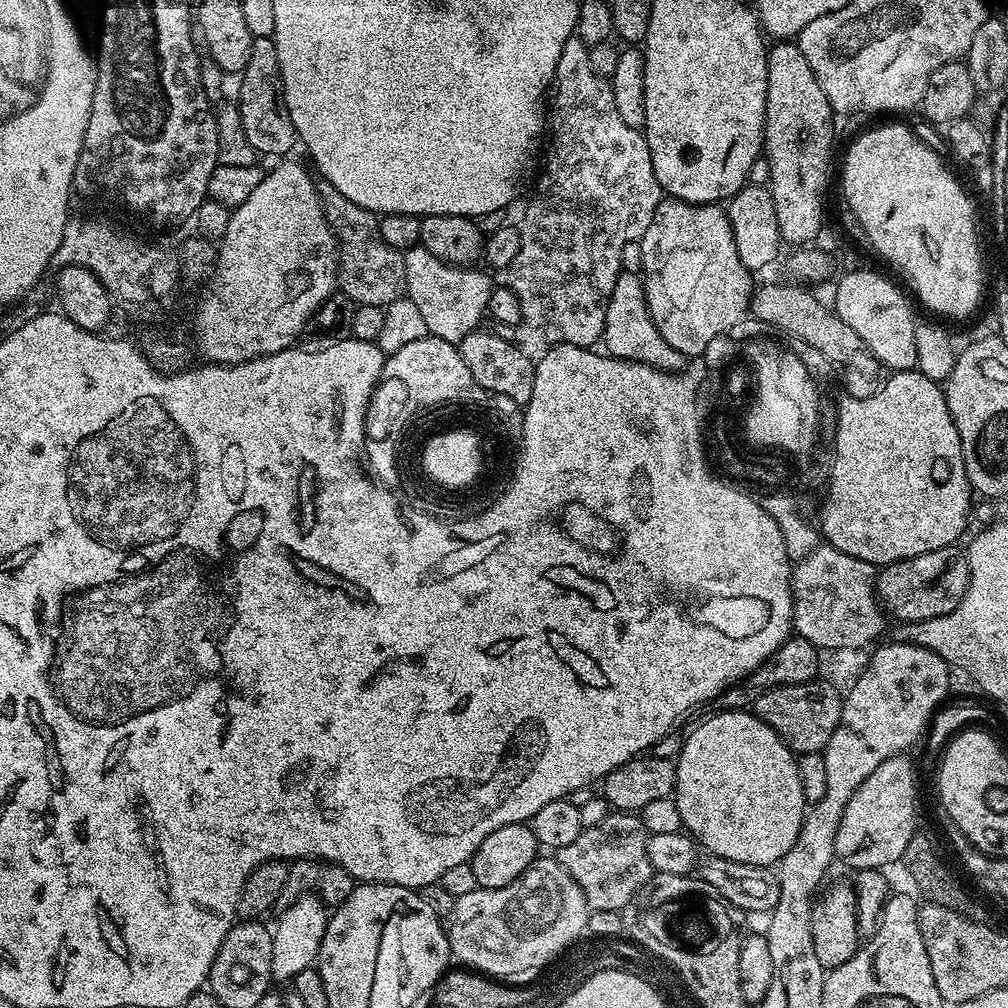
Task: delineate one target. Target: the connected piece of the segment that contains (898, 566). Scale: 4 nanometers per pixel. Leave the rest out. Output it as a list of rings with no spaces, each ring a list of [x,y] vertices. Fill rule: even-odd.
[[[959,547],[939,548],[914,558],[899,560],[893,564],[883,565],[875,577],[878,599],[889,617],[897,616],[904,624],[919,624],[921,620],[938,618],[950,614],[962,602],[968,589],[968,558]]]

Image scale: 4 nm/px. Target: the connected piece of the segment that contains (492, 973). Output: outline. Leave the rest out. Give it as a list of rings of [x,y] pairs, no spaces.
[[[544,858],[536,859],[521,876],[514,878],[514,882],[510,882],[510,886],[502,886],[501,888],[475,888],[472,893],[464,894],[454,900],[452,908],[452,921],[447,921],[446,931],[448,934],[448,945],[452,947],[452,956],[460,959],[465,969],[475,970],[477,973],[483,974],[497,982],[511,984],[513,986],[523,986],[533,983],[548,968],[553,961],[561,959],[565,955],[564,951],[571,949],[588,932],[588,918],[590,909],[586,898],[582,894],[582,890],[578,886],[578,882],[574,882],[574,878],[570,878],[567,870],[560,865],[559,859],[544,860]]]

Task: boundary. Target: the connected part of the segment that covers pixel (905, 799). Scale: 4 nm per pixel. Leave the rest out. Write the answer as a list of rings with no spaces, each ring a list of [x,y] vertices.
[[[901,754],[886,758],[882,766],[866,778],[854,790],[850,802],[846,802],[842,818],[838,822],[838,834],[834,838],[836,860],[849,864],[852,870],[862,868],[887,869],[887,864],[895,865],[910,846],[910,838],[916,835],[916,772]]]

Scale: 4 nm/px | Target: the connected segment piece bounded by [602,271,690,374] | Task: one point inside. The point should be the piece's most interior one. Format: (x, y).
(629, 333)

